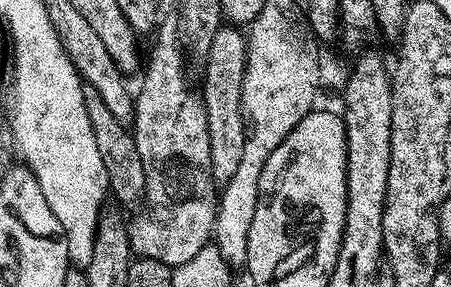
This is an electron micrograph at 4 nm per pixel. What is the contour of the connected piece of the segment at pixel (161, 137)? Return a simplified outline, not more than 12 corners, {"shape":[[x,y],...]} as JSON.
{"shape":[[162,20],[133,134],[151,208],[136,256],[174,269],[212,242],[209,125]]}

